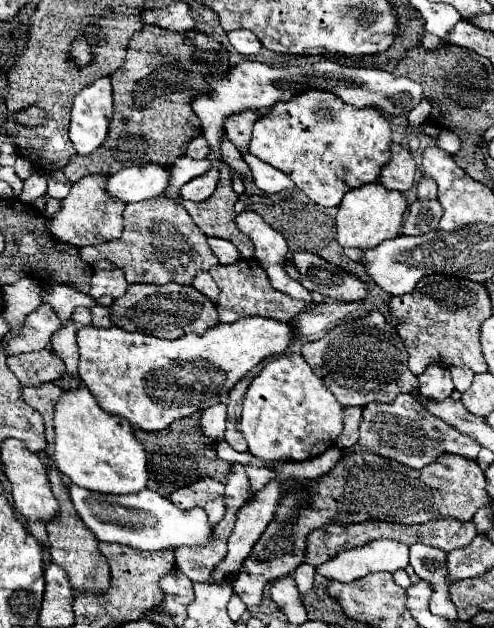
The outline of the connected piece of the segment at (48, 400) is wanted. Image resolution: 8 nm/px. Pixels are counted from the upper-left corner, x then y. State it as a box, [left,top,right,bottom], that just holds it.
[21,383,61,443]

